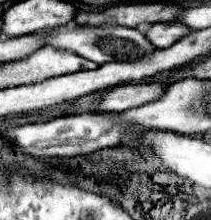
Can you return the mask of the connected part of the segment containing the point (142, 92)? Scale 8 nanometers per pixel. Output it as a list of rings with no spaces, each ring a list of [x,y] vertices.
[[[124,83],[116,85],[94,101],[96,111],[126,111],[130,107],[144,105],[164,95],[164,87],[158,83]]]

